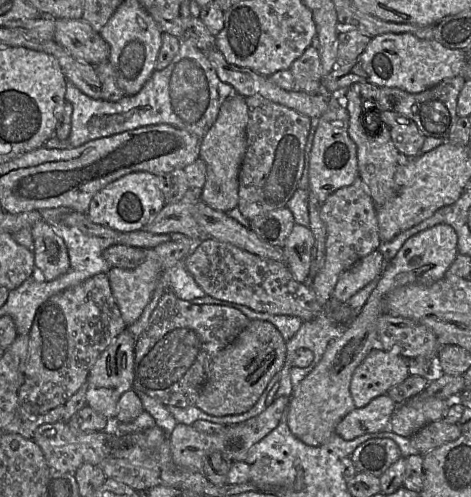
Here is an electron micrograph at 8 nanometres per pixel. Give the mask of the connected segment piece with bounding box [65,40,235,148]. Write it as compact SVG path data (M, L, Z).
M180 40L180 48L171 63L162 70L155 70L142 89L135 95L125 95L117 102L102 99L95 100L77 89L67 81L65 101L72 105L71 131L68 142L70 147L78 147L91 140L109 137L125 131L148 125L169 124L186 130L201 139L215 123L223 102L235 91L232 86L222 82L205 52L199 50L191 42Z

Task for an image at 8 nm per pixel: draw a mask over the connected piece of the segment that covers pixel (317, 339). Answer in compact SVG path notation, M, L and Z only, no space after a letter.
M320 315L312 321L303 322L296 334L287 341L286 357L280 371L280 382L276 398L281 396L291 398L293 395L290 369L294 367L293 361L296 351L301 348L311 350L314 355L311 364L316 365L329 345L339 339L344 330L344 325L333 323L325 315Z

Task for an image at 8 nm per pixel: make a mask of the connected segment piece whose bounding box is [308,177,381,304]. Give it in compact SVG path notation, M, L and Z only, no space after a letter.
M361 178L351 185L332 193L320 207L320 217L325 228L325 256L322 268L310 278L308 284L320 304L332 298L334 287L340 275L355 265L360 259L377 250L379 237L376 206Z

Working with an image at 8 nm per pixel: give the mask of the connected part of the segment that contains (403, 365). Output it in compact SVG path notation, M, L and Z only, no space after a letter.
M372 349L355 368L349 386L356 408L366 406L409 376L406 359L395 352Z

